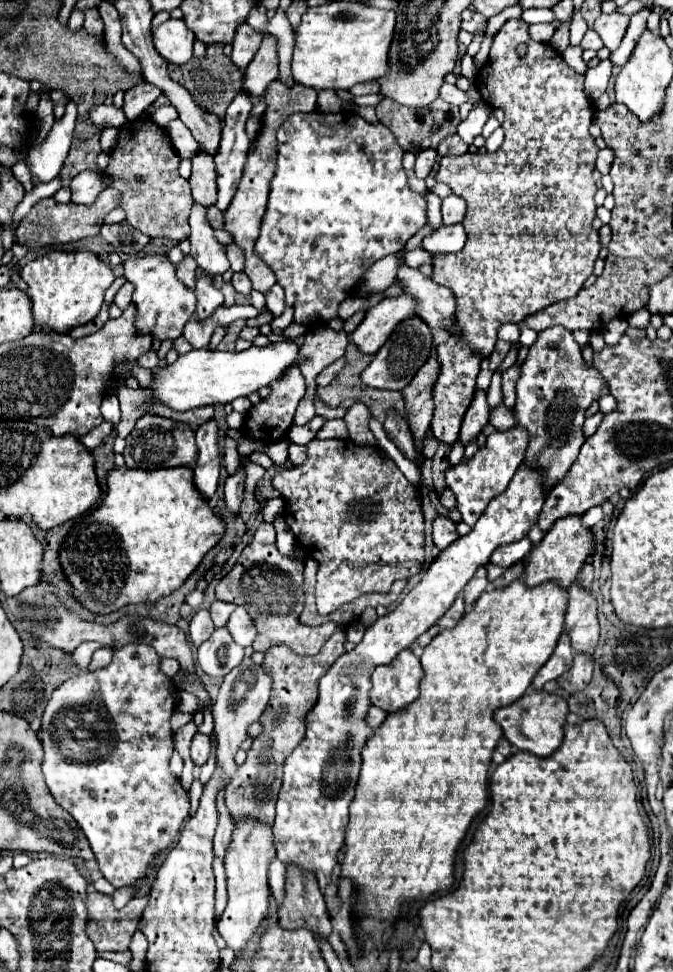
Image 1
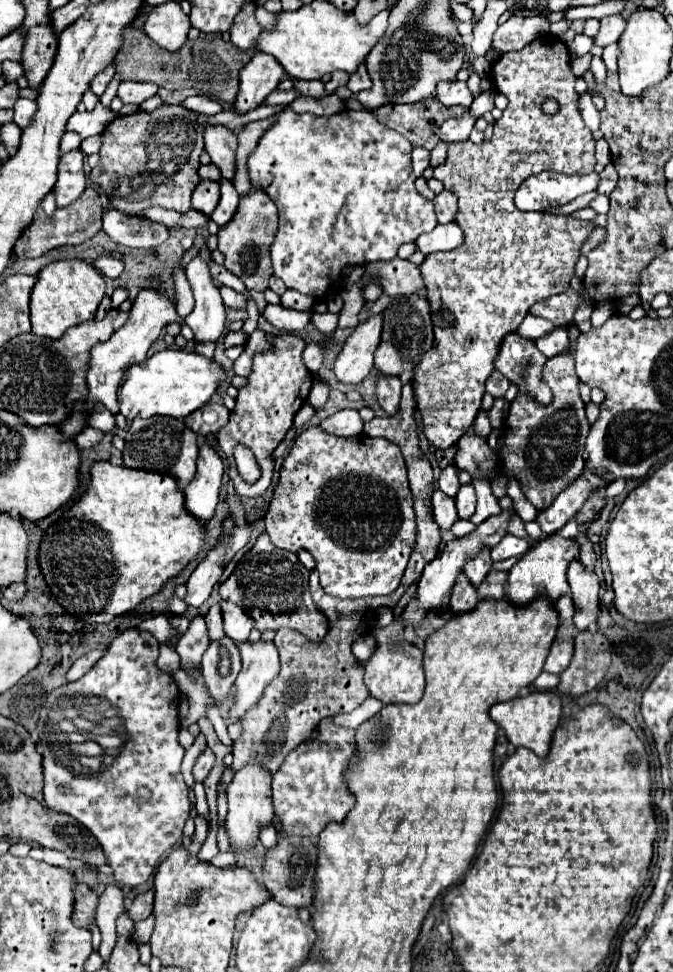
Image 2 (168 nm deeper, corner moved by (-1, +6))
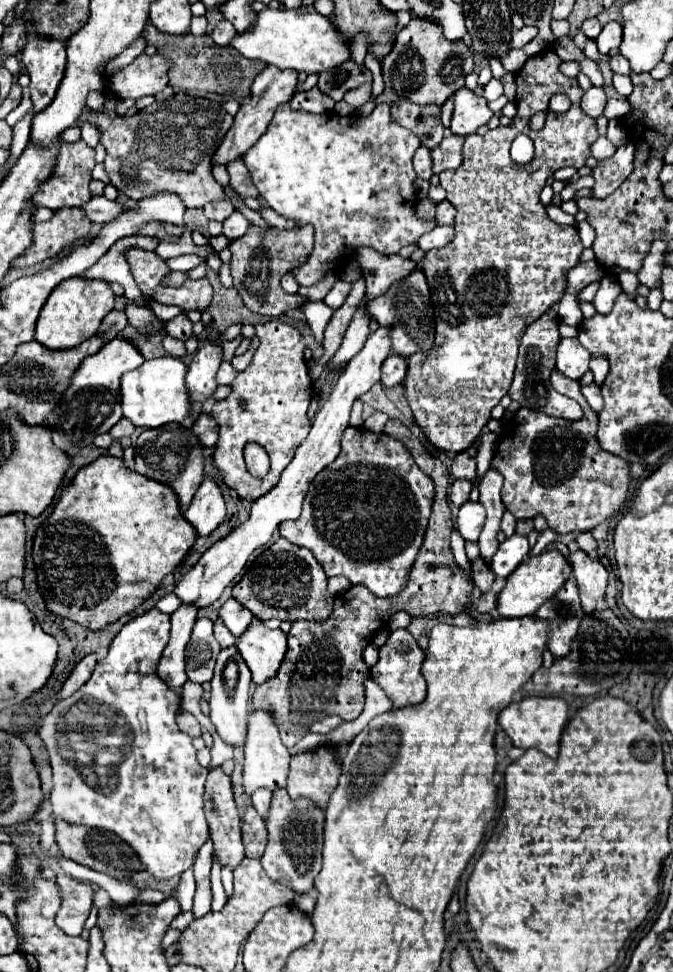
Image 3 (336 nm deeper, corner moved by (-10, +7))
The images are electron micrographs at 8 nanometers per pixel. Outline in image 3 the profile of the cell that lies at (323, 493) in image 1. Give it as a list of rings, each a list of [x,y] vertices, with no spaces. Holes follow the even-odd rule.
[[[349,426],[343,432],[339,456],[315,476],[309,490],[301,516],[281,522],[281,536],[291,544],[309,548],[327,576],[345,576],[351,584],[367,586],[375,596],[399,594],[409,582],[409,572],[423,544],[433,502],[433,482],[417,468],[405,444],[387,434],[369,432],[363,426]]]

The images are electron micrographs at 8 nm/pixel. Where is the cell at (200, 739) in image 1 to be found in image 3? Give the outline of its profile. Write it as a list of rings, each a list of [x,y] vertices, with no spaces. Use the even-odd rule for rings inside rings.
[[[221,766],[211,768],[205,784],[205,818],[211,828],[211,838],[213,838],[213,854],[219,858],[223,866],[235,868],[237,862],[241,862],[243,854],[243,844],[241,844],[241,830],[239,830],[239,816],[237,808],[233,802],[233,792],[231,792],[231,778],[223,772]]]

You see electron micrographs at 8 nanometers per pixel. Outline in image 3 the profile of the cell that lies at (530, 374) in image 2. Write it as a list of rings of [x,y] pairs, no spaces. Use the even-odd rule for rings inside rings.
[[[549,308],[541,318],[537,318],[533,324],[527,326],[527,330],[525,330],[525,334],[521,338],[515,378],[513,378],[509,396],[513,400],[517,400],[525,408],[531,408],[531,410],[537,410],[537,412],[545,412],[549,416],[577,420],[583,414],[581,406],[575,400],[571,400],[567,396],[561,396],[557,390],[553,390],[553,386],[549,382],[551,370],[555,368],[555,350],[557,350],[557,342],[559,342],[557,326],[559,326],[559,316],[557,316],[555,308]]]

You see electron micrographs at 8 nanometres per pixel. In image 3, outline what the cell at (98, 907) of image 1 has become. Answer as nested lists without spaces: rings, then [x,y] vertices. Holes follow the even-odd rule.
[[[63,872],[57,874],[57,884],[63,896],[63,906],[57,912],[57,926],[69,936],[79,936],[93,908],[93,888]]]

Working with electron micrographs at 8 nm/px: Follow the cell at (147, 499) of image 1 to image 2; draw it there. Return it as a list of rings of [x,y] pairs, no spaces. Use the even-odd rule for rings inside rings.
[[[96,461],[84,495],[64,513],[64,519],[46,529],[38,549],[38,565],[54,599],[68,615],[84,623],[108,623],[158,593],[168,579],[176,577],[198,555],[204,539],[206,529],[184,509],[184,497],[174,477]]]

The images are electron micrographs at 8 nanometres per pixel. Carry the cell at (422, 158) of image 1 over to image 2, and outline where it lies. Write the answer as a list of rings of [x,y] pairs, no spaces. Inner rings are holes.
[[[414,147],[412,151],[412,169],[414,169],[414,175],[420,177],[422,171],[430,165],[430,151],[424,149],[424,147]]]

